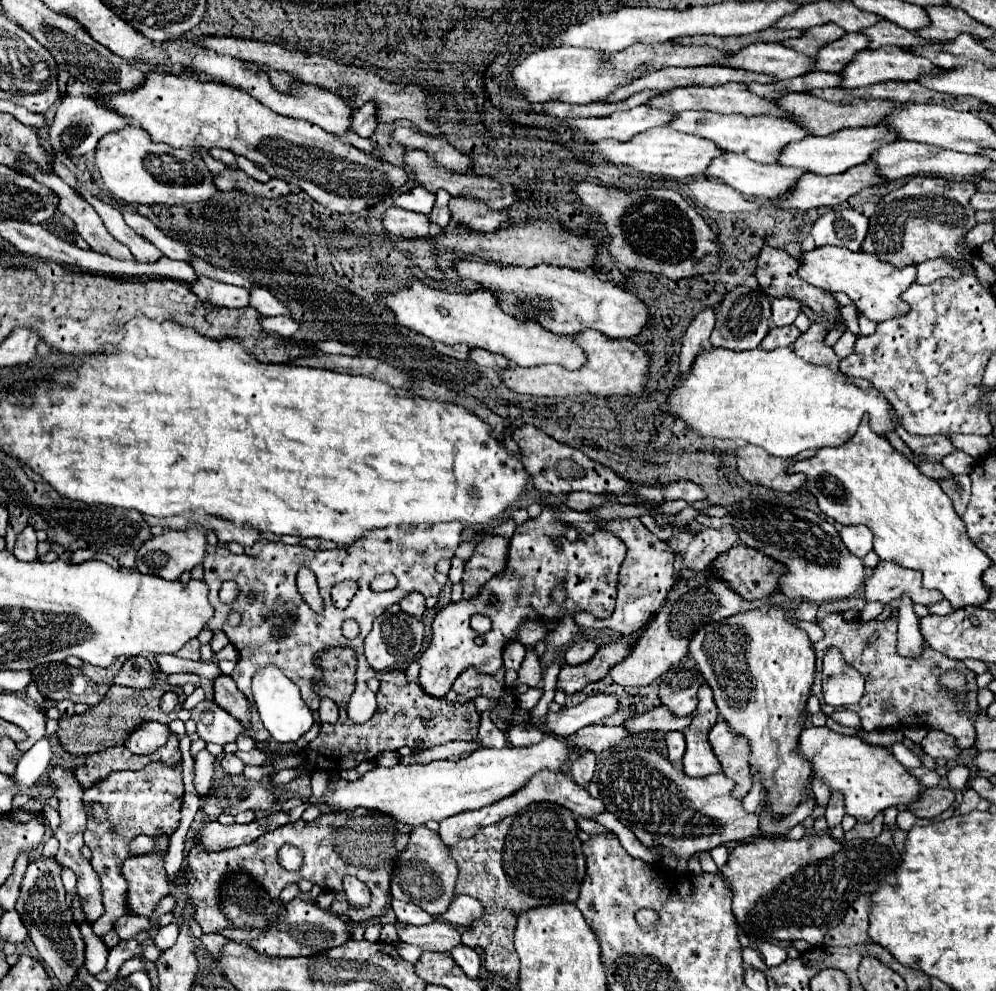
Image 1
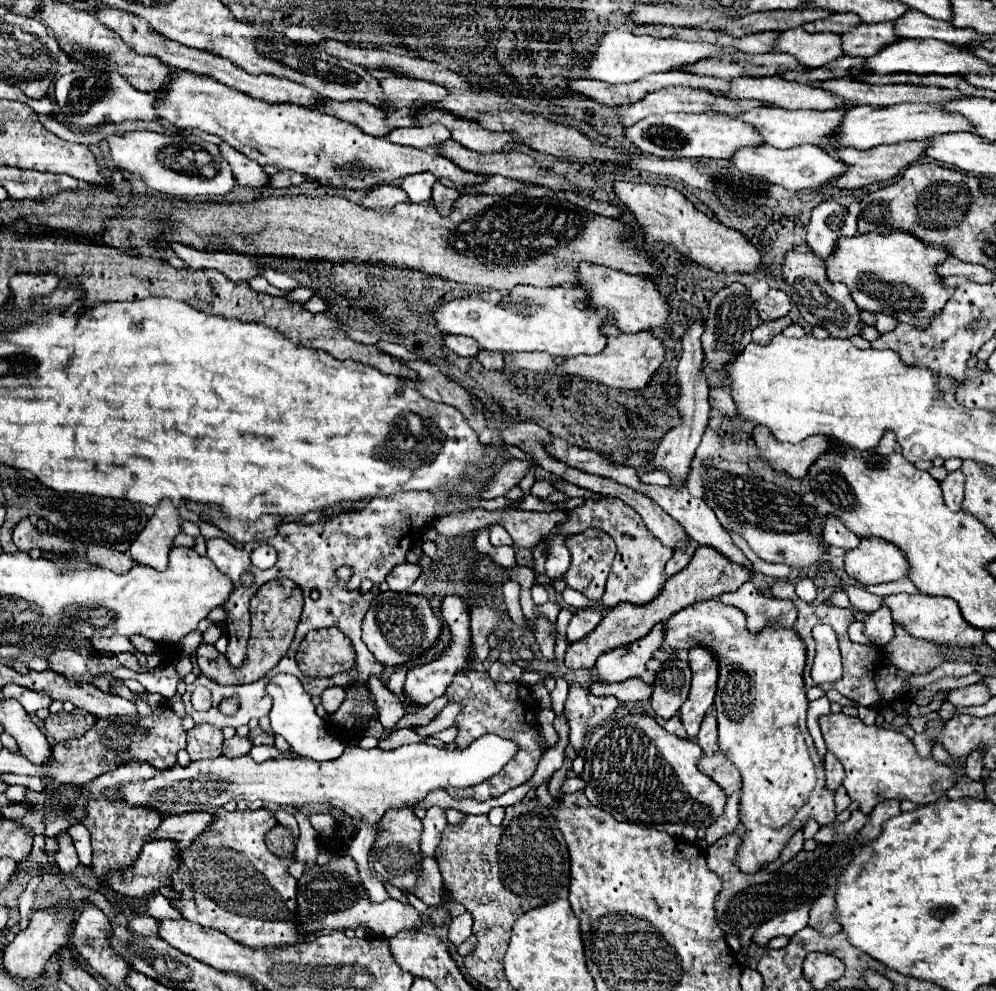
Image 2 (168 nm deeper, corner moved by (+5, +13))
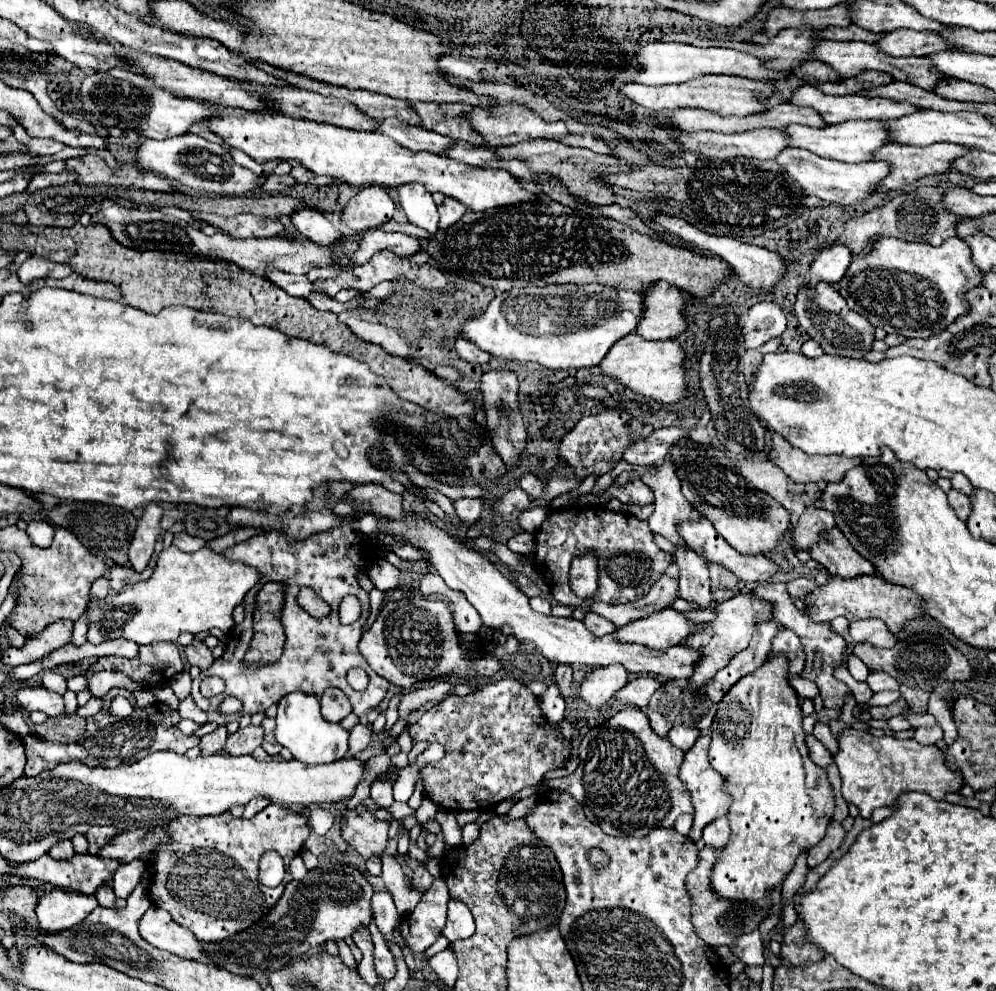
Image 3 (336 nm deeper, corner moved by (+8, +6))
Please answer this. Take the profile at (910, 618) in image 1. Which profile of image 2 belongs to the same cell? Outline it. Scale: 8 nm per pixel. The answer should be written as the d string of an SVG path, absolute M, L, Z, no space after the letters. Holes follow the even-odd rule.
M897 625L895 637L885 645L885 655L897 669L915 675L927 675L945 661L935 643L909 637L909 633Z

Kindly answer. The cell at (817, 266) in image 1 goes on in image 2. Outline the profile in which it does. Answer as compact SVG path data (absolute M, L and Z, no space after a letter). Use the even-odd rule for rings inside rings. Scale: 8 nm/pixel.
M891 229L887 235L867 233L851 239L839 239L837 251L825 261L825 265L827 277L831 277L831 281L845 283L859 309L887 313L897 321L925 329L931 323L931 317L939 315L953 295L953 289L945 287L941 283L941 275L935 271L935 265L941 265L947 257L947 249L925 245L917 237L911 237L911 233L899 233Z

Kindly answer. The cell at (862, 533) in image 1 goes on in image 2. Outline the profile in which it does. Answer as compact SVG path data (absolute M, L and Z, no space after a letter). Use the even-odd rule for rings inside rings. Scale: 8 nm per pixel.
M827 515L823 527L823 541L841 549L853 549L859 543L859 537L851 533L835 515Z

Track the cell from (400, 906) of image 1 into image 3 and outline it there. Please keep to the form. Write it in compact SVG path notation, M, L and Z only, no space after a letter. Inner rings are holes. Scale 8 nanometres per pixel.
M436 878L430 890L418 902L418 906L402 918L400 932L412 952L424 952L438 940L446 924L448 900L450 896L444 880Z

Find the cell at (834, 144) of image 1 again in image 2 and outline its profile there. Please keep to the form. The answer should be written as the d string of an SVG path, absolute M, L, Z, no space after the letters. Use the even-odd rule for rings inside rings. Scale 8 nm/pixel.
M899 103L895 107L875 107L875 105L857 105L845 113L843 125L835 135L839 147L855 147L855 149L871 149L877 145L891 145L903 141L921 141L933 139L945 133L973 133L975 127L959 113L951 113L941 105L931 103Z

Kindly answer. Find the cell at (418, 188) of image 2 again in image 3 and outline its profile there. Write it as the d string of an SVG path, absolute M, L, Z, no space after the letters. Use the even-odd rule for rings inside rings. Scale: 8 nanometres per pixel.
M404 184L398 188L398 194L408 220L434 234L438 230L438 212L432 194L422 184Z

